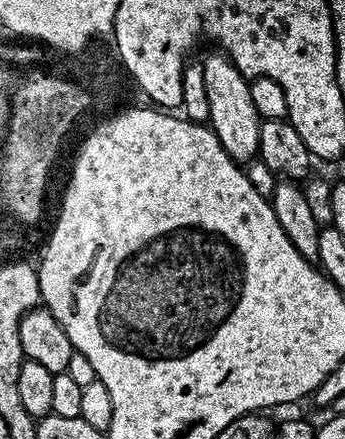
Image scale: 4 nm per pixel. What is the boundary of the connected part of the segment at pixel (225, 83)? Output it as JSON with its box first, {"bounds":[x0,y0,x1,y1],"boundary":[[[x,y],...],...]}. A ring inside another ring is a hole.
{"bounds":[200,53,263,164],"boundary":[[[216,53],[207,55],[200,63],[203,68],[203,84],[207,87],[208,125],[227,156],[231,156],[238,164],[248,164],[258,157],[259,128],[263,119],[259,112],[255,112],[255,103],[251,101],[250,79],[245,78],[239,68],[235,68],[228,54]]]}

